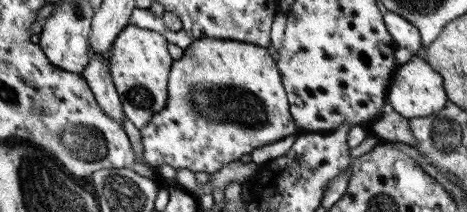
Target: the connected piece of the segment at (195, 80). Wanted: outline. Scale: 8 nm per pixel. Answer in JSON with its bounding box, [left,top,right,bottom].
[139,39,301,175]

